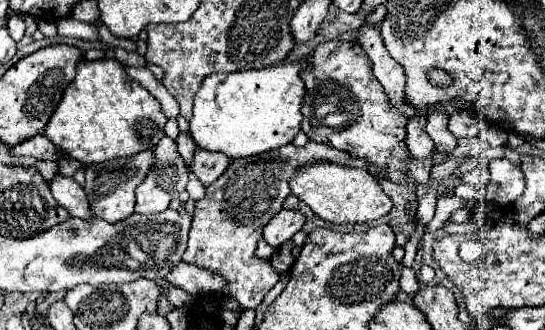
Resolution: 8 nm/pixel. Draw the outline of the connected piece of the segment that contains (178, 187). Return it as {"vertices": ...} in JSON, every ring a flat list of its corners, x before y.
{"vertices":[[162,137,154,149,156,165,136,189,136,213,160,213,188,183,184,159,170,137]]}

